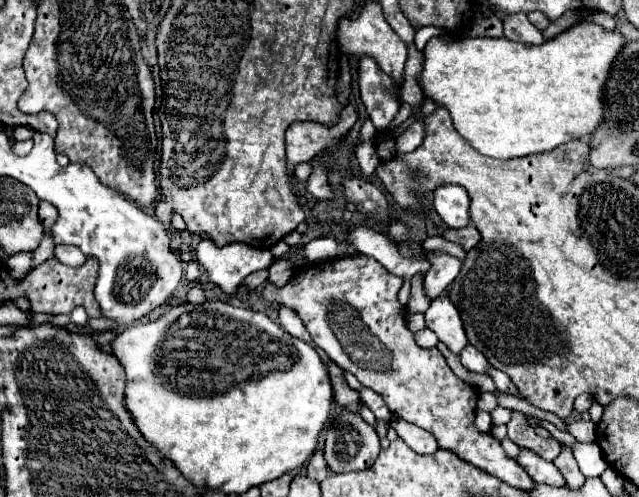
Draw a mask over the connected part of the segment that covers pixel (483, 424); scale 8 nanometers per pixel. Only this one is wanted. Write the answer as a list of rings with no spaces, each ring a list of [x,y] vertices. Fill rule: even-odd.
[[[477,410],[474,425],[482,432],[489,432],[492,426],[492,418],[490,413]]]

